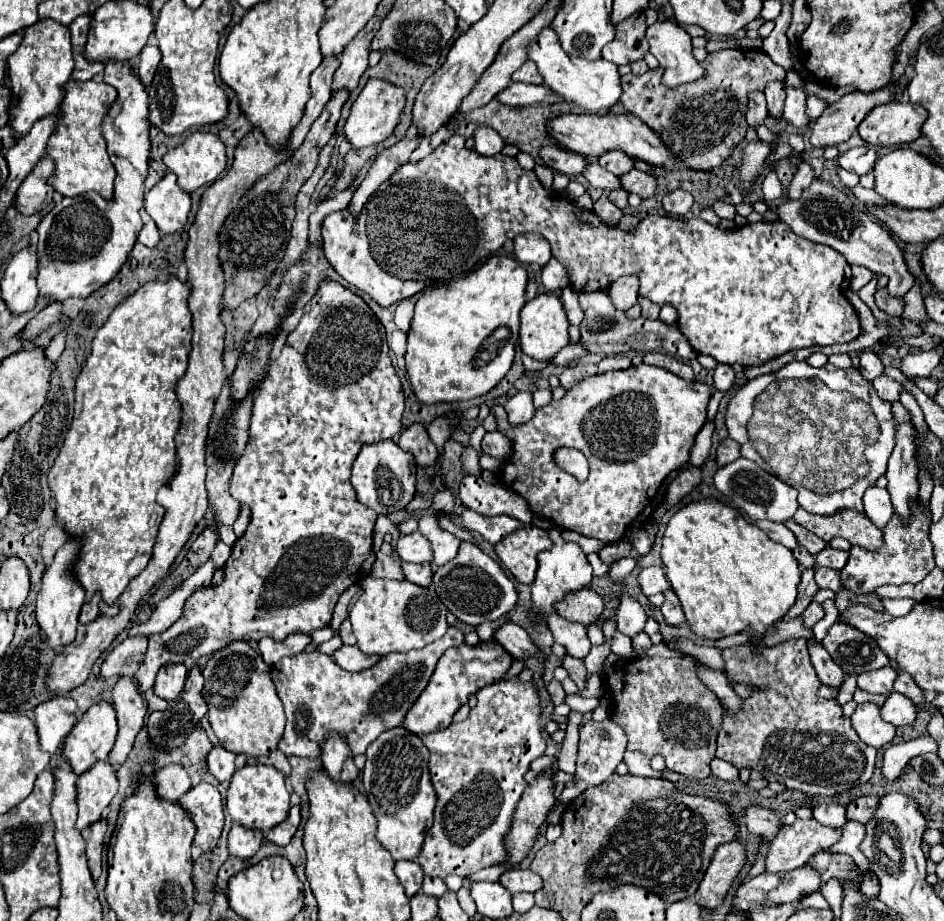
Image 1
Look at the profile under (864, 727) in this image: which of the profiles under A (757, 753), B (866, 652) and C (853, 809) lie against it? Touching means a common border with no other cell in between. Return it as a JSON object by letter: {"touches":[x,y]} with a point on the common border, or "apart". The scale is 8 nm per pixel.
{"A":{"touches":[860,737]},"B":"apart","C":"apart"}

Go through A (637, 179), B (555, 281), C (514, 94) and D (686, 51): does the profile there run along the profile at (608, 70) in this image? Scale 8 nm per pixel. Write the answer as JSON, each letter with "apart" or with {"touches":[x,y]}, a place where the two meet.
{"A":"apart","B":"apart","C":{"touches":[553,91]},"D":"apart"}

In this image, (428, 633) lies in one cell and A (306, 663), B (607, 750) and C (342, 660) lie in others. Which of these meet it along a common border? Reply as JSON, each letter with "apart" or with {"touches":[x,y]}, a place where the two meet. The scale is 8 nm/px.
{"A":{"touches":[417,649]},"B":"apart","C":{"touches":[365,652]}}

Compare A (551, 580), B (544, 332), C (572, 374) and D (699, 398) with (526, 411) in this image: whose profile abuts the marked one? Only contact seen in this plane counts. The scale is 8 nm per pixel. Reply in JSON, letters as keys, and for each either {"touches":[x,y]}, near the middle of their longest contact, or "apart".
{"A":"apart","B":"apart","C":"apart","D":{"touches":[520,423]}}

